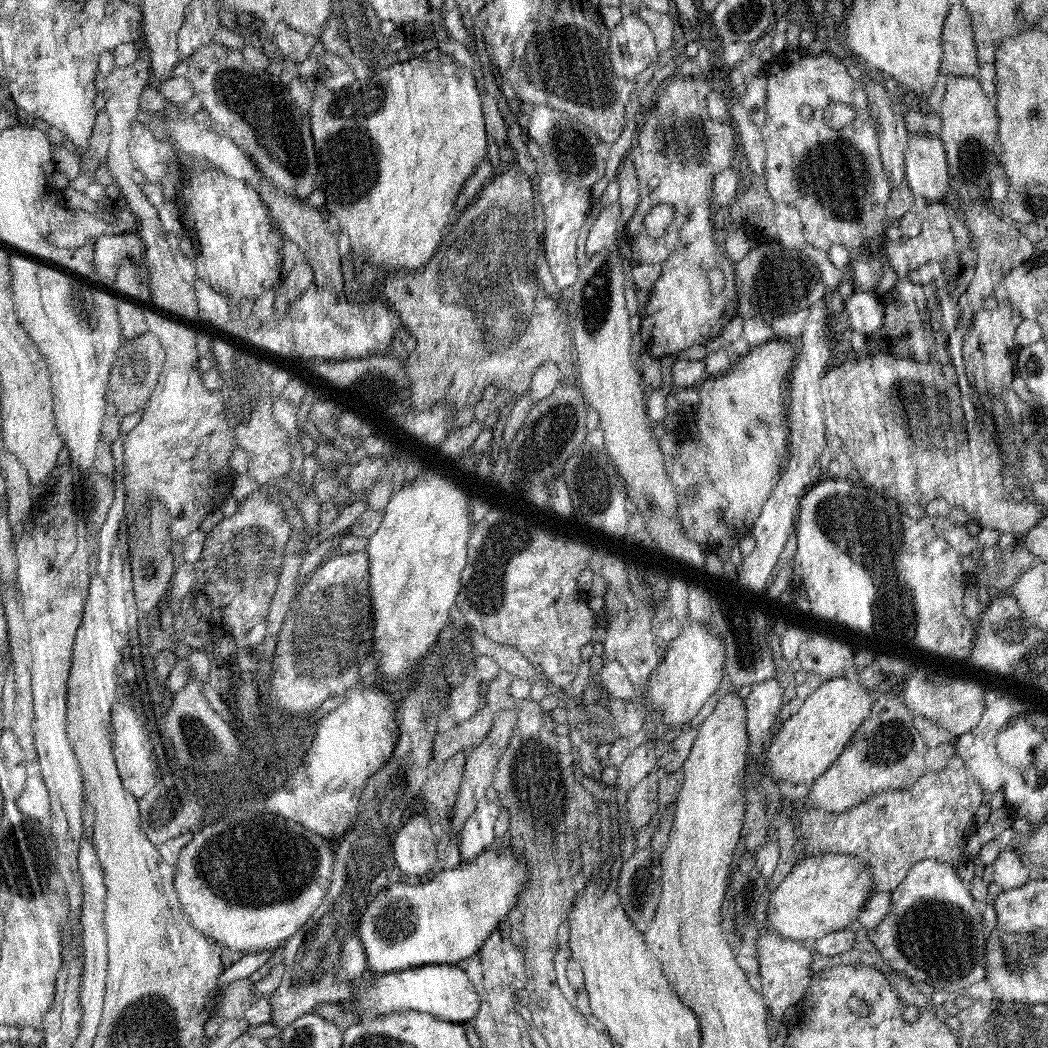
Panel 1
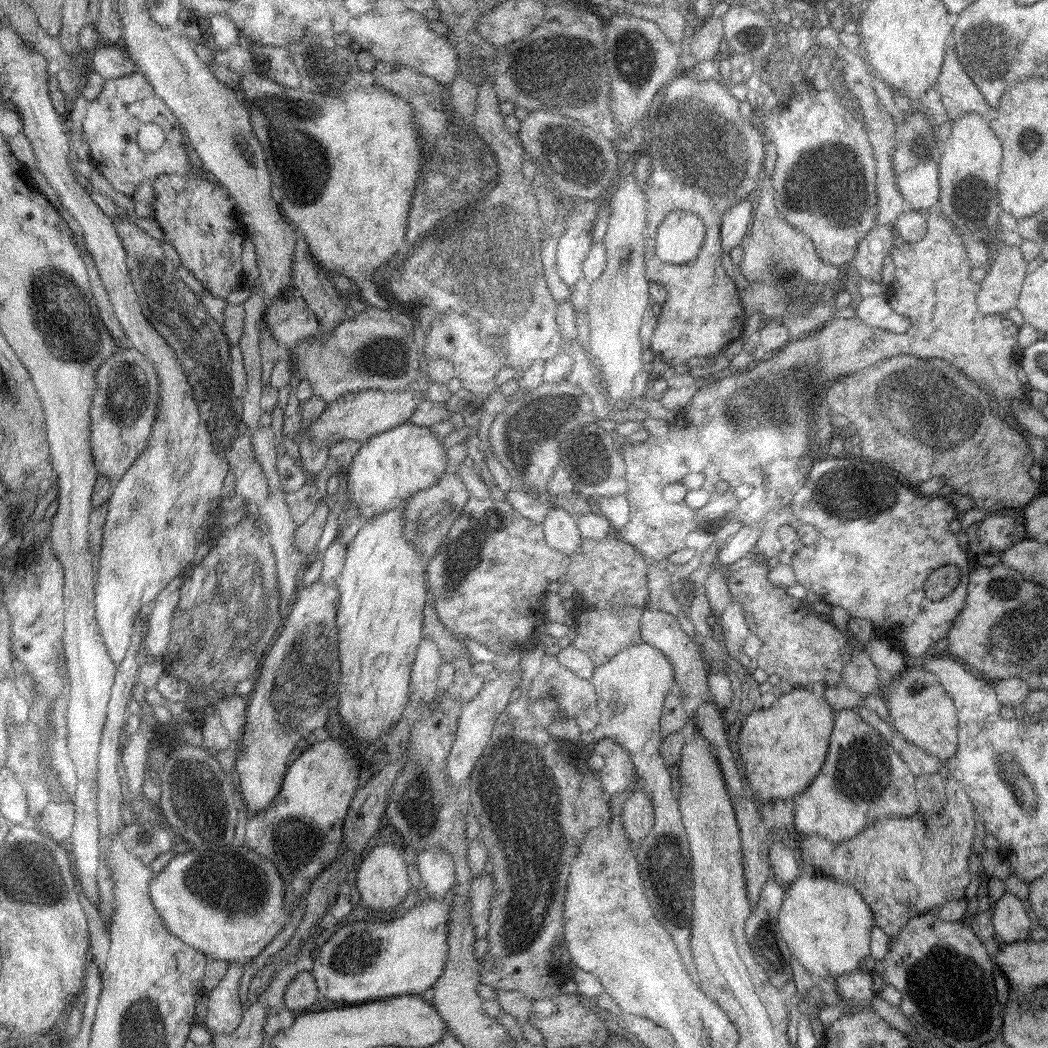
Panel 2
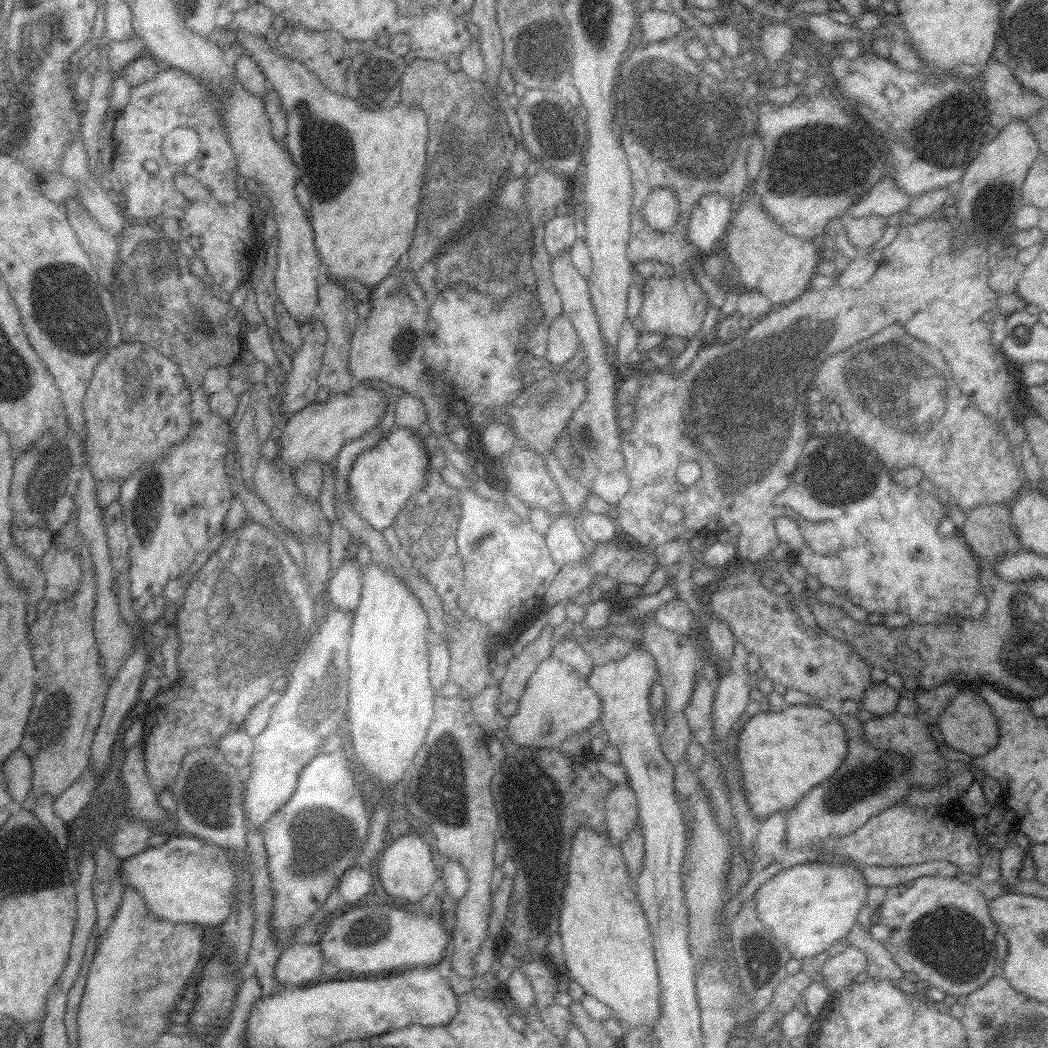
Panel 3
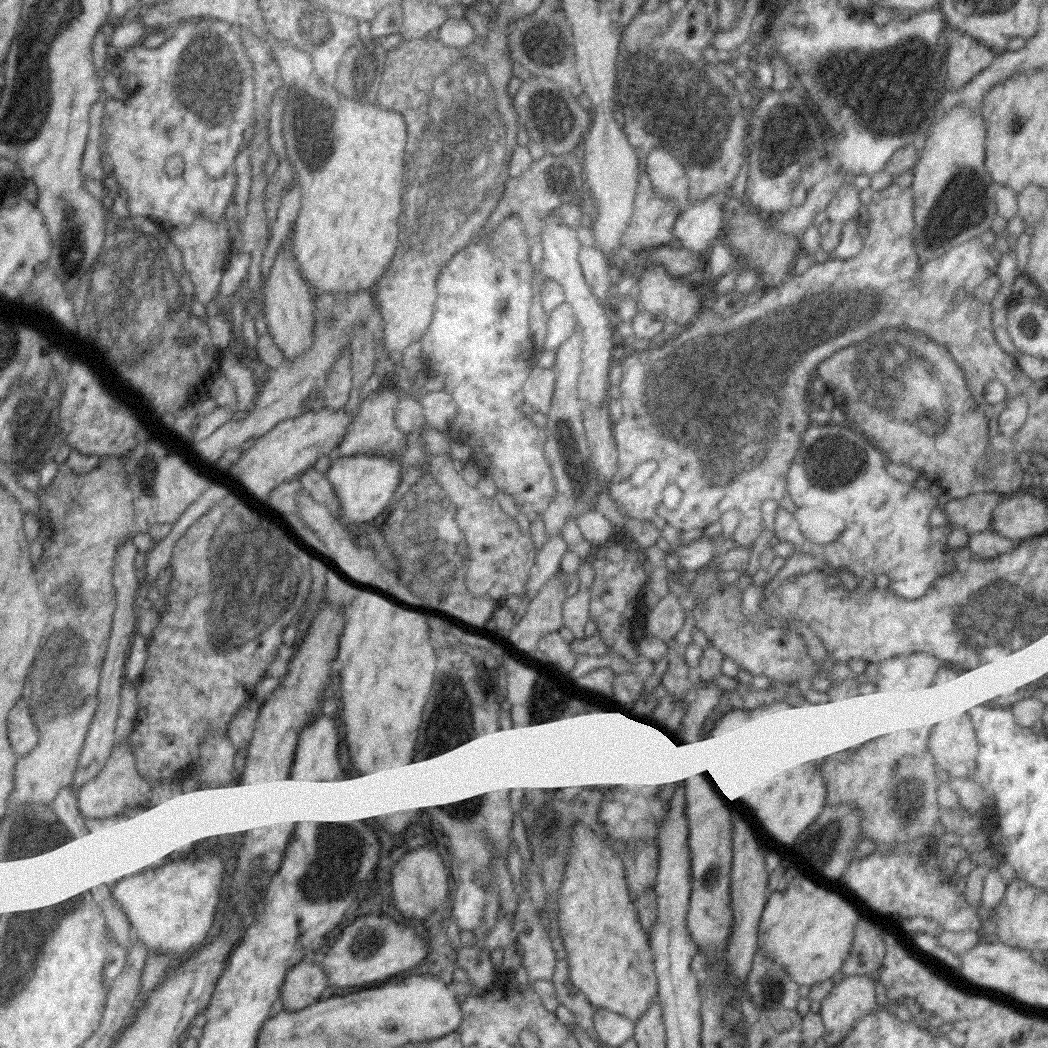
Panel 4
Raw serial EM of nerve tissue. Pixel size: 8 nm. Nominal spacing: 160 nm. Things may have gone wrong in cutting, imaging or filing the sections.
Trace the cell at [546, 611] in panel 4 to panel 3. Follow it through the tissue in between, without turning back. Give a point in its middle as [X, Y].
[518, 672]

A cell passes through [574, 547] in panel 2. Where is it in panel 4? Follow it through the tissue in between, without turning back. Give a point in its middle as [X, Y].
[550, 555]

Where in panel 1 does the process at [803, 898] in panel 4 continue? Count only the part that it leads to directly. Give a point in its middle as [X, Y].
[822, 895]

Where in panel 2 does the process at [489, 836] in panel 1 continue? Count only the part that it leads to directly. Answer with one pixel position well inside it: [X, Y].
[436, 868]

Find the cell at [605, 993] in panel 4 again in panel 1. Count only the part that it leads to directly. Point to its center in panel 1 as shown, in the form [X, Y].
[625, 989]

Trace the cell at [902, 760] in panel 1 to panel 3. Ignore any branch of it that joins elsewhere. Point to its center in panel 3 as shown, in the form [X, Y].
[874, 780]

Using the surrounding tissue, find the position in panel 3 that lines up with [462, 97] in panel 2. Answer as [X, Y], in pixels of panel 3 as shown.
[477, 87]

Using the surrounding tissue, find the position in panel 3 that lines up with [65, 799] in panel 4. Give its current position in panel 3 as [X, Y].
[55, 830]

